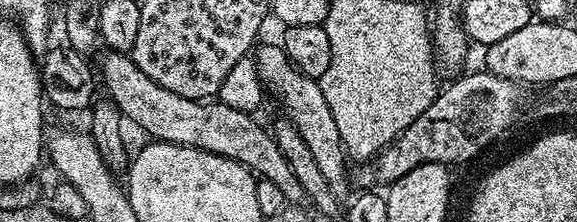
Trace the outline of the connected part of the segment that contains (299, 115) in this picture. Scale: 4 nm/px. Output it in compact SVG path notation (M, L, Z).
M277 42L258 43L255 48L255 63L264 91L268 95L270 92L281 103L281 108L285 111L282 112L284 119L293 123L295 130L299 130L299 135L303 138L303 143L310 148L323 178L327 178L327 186L331 186L336 196L345 198L349 188L351 189L351 172L350 169L345 169L345 143L339 138L339 126L335 126L331 106L327 106L327 98L323 98L320 83L297 71L296 66L287 58L285 49Z

